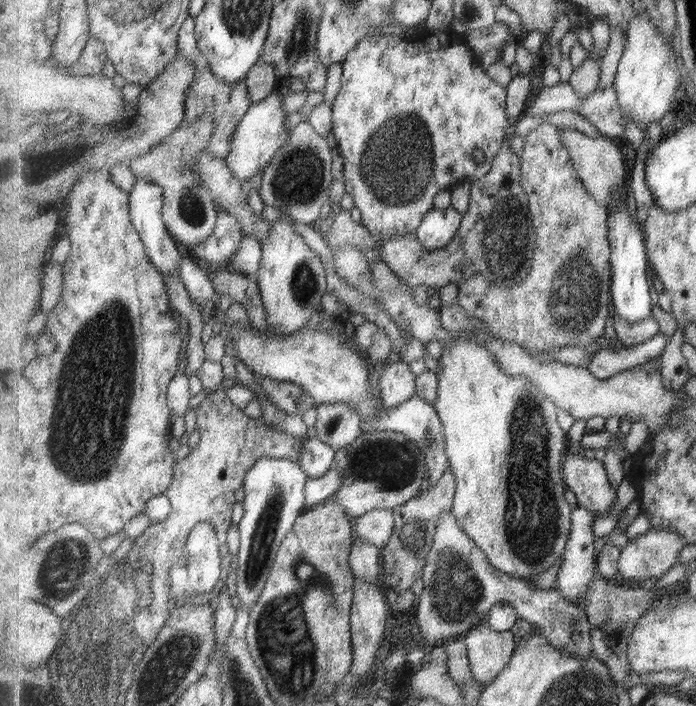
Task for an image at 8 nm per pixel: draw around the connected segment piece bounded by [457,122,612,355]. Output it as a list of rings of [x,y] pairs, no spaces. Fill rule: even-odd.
[[[543,122],[537,129],[533,130],[531,134],[528,134],[523,138],[524,150],[520,156],[520,186],[526,193],[530,212],[532,213],[532,222],[534,230],[536,231],[537,245],[535,245],[535,256],[533,256],[532,266],[526,269],[523,273],[518,273],[518,278],[515,278],[514,283],[506,284],[506,286],[500,286],[496,284],[493,279],[485,279],[483,273],[471,274],[469,279],[465,279],[460,288],[458,288],[458,304],[466,311],[468,317],[477,318],[481,322],[488,324],[490,332],[497,338],[501,338],[503,341],[511,341],[519,343],[522,347],[528,347],[531,351],[539,351],[544,355],[547,350],[551,348],[563,348],[563,346],[587,346],[595,340],[599,340],[601,336],[605,334],[605,326],[607,326],[607,318],[612,315],[612,297],[610,294],[610,287],[612,284],[612,264],[610,261],[611,256],[611,241],[610,240],[610,214],[606,206],[601,205],[593,196],[591,196],[588,189],[584,186],[583,180],[578,176],[578,170],[575,169],[574,159],[571,157],[570,151],[563,143],[563,130],[565,127],[555,126],[553,123]]]

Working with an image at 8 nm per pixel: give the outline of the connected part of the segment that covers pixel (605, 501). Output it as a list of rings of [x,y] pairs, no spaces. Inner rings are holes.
[[[569,449],[565,461],[563,461],[563,478],[565,478],[566,486],[575,492],[578,503],[595,513],[595,518],[608,515],[613,502],[617,498],[617,487],[613,488],[609,483],[603,462],[596,458],[586,458],[580,451],[577,454],[572,454],[571,451],[573,449]]]

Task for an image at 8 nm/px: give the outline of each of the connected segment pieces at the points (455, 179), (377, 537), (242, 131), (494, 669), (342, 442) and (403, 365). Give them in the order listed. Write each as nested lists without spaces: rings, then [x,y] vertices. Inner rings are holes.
[[[449,28],[444,32],[430,32],[425,31],[421,33],[420,36],[416,39],[409,40],[407,38],[396,37],[391,35],[384,35],[383,33],[375,32],[368,34],[359,44],[347,55],[345,61],[342,62],[343,65],[343,78],[342,78],[342,86],[339,94],[337,94],[337,98],[333,100],[332,106],[332,124],[333,124],[333,136],[337,142],[337,150],[340,153],[341,157],[344,160],[343,166],[343,181],[344,181],[344,189],[348,194],[351,195],[354,205],[356,205],[357,209],[359,209],[362,214],[361,224],[369,230],[375,238],[379,236],[394,236],[395,234],[415,234],[415,232],[419,229],[419,226],[423,223],[423,220],[426,218],[426,215],[431,213],[431,210],[435,209],[435,198],[437,194],[440,194],[443,190],[451,190],[453,187],[461,186],[466,180],[471,179],[472,183],[481,178],[484,178],[491,170],[493,162],[497,157],[499,151],[502,150],[504,146],[503,142],[505,142],[507,130],[509,130],[509,113],[507,113],[507,99],[508,99],[508,90],[506,86],[501,85],[501,83],[495,82],[495,79],[490,77],[490,74],[487,73],[487,70],[483,68],[480,57],[476,55],[473,51],[472,44],[470,44],[470,37],[465,35],[464,33],[455,33],[455,30]],[[475,150],[480,150],[483,152],[483,161],[482,164],[475,160]]]
[[[372,510],[354,518],[353,524],[355,538],[383,548],[393,536],[395,518],[391,510]]]
[[[274,92],[265,100],[253,103],[235,129],[229,155],[224,160],[235,178],[241,183],[251,180],[255,174],[263,174],[265,168],[270,165],[278,151],[285,145],[285,141],[291,137],[293,128],[287,128],[289,114],[281,109],[283,99],[285,99],[285,94]]]
[[[486,622],[469,631],[464,642],[474,678],[485,686],[510,665],[517,649],[513,632],[495,632]]]
[[[321,404],[315,409],[318,412],[316,437],[335,450],[348,447],[364,434],[361,414],[351,404]]]
[[[395,361],[385,365],[385,369],[379,375],[379,388],[381,388],[381,398],[385,407],[397,406],[417,395],[417,374],[411,372],[411,366],[405,361]]]

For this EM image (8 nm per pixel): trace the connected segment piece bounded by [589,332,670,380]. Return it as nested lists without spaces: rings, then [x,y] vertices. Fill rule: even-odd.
[[[659,332],[647,342],[624,346],[619,351],[601,347],[595,351],[597,355],[591,357],[589,370],[601,380],[610,379],[617,373],[645,365],[649,360],[660,357],[665,347],[669,346],[669,341],[670,338]]]

